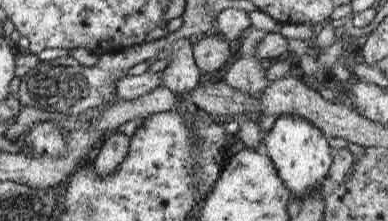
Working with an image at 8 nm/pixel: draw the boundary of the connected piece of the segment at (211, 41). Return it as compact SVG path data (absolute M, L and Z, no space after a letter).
M214 31L195 39L192 45L193 62L202 75L217 70L233 54L228 43L224 36Z

